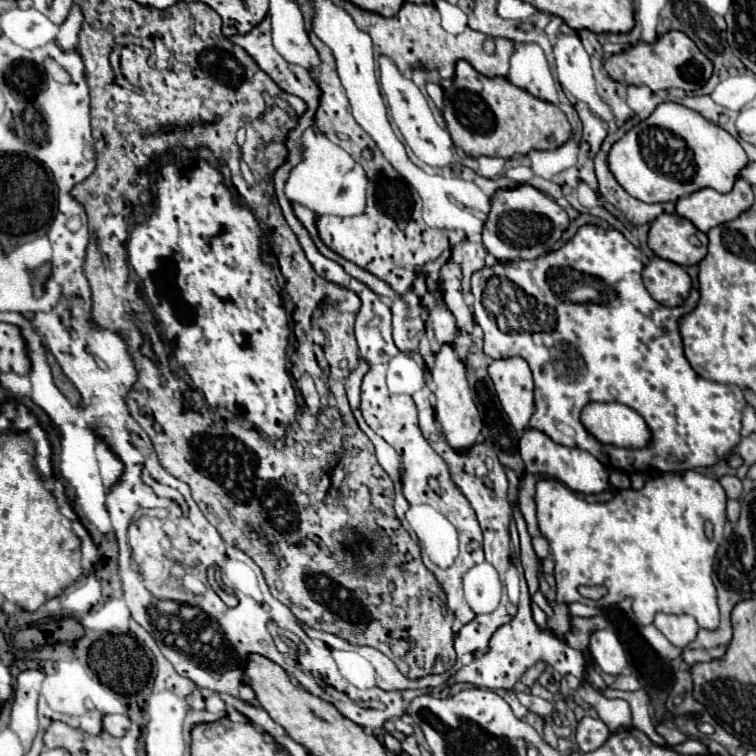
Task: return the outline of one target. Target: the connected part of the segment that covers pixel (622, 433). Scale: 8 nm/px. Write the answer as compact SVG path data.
M589 402L583 408L581 422L585 430L603 444L621 448L643 448L651 440L645 420L619 402Z

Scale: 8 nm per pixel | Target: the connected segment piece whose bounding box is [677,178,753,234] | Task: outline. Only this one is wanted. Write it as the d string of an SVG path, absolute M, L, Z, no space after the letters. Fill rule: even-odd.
M739 178L731 192L719 194L711 188L693 192L677 200L677 214L691 220L697 230L707 234L713 226L737 218L743 210L749 210L753 204L751 186Z

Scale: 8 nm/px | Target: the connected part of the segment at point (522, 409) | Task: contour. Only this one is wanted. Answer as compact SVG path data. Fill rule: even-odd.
M523 358L493 360L489 364L489 376L513 428L517 432L527 430L529 418L535 412L533 376L527 362Z

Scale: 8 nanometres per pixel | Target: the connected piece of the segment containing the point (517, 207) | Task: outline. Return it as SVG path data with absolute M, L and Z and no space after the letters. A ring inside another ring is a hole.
M517 186L513 190L499 190L491 198L491 212L483 228L483 244L497 260L537 258L551 250L569 226L567 212L553 202L547 194L533 186ZM535 234L535 236L533 236Z

